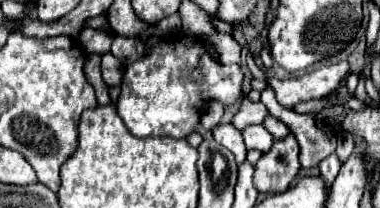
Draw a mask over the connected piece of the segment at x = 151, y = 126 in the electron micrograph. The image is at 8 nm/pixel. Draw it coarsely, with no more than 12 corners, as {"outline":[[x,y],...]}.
{"outline":[[204,42],[126,66],[116,110],[138,138],[186,138],[242,96]]}

